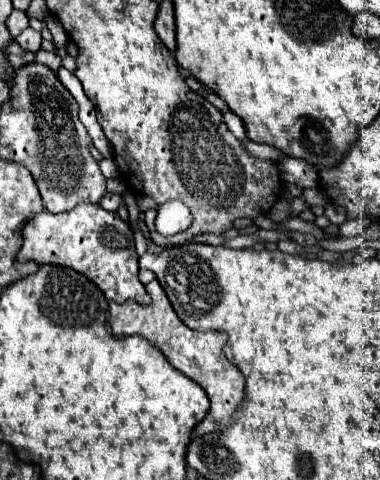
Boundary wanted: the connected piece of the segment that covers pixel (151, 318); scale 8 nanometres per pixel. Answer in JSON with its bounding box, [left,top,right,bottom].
[109,280,245,434]

